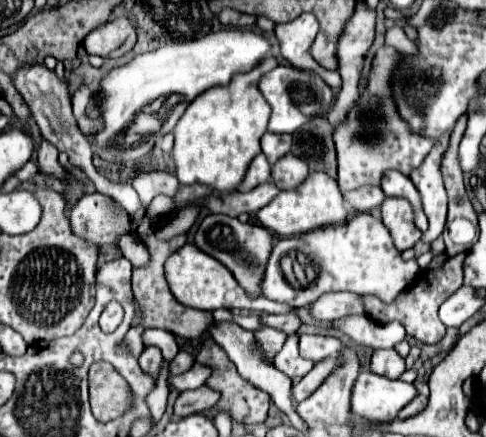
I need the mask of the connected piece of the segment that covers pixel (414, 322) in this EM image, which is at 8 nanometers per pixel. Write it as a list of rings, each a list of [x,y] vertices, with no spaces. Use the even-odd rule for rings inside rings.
[[[460,253],[456,257],[450,257],[444,263],[442,269],[420,271],[418,277],[416,277],[416,283],[410,289],[402,291],[400,297],[394,303],[390,303],[390,305],[388,303],[382,303],[378,297],[366,295],[364,297],[364,305],[366,305],[368,317],[372,317],[376,323],[388,323],[388,321],[398,319],[406,327],[406,333],[410,337],[416,337],[422,343],[438,343],[444,337],[444,333],[446,333],[444,323],[438,319],[438,307],[454,291],[458,291],[458,287],[462,285],[462,261],[464,261],[464,253]]]

